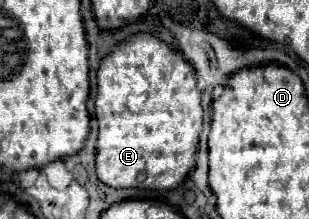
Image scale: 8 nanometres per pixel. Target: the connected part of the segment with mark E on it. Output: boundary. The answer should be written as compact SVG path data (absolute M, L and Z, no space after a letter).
M132 33L126 41L112 47L100 61L98 97L96 97L98 141L96 141L96 173L110 187L142 187L172 189L182 183L196 163L198 135L202 129L200 91L196 87L196 71L184 63L184 55L174 51L162 39L150 33Z

